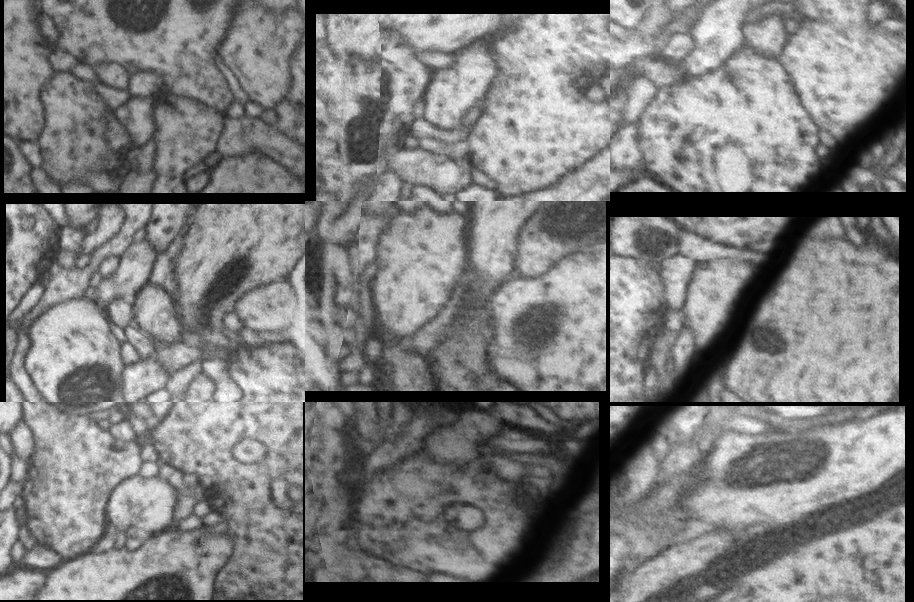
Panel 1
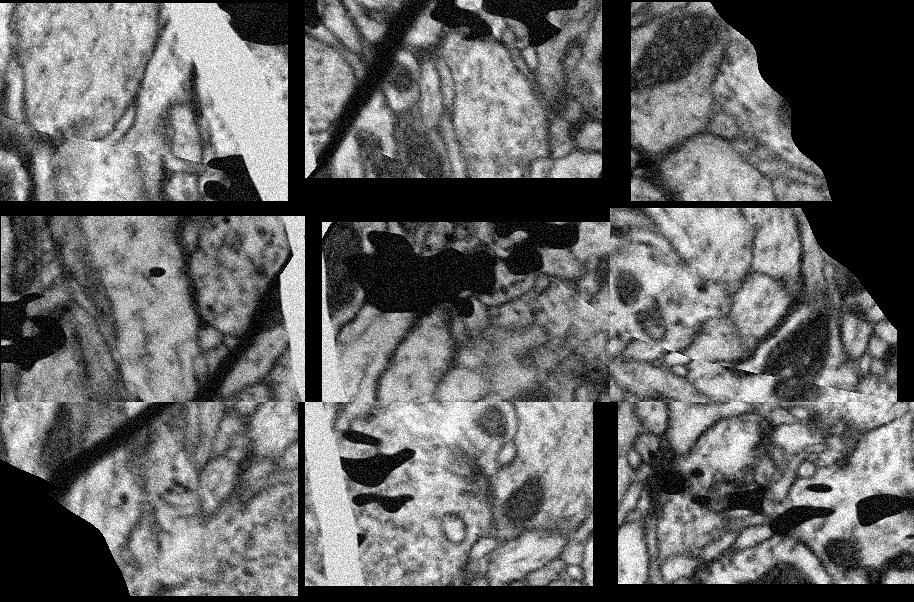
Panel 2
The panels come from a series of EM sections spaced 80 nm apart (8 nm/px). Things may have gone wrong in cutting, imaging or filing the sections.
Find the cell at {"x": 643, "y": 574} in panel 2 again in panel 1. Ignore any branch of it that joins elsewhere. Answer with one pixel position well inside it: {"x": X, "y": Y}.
{"x": 134, "y": 266}

